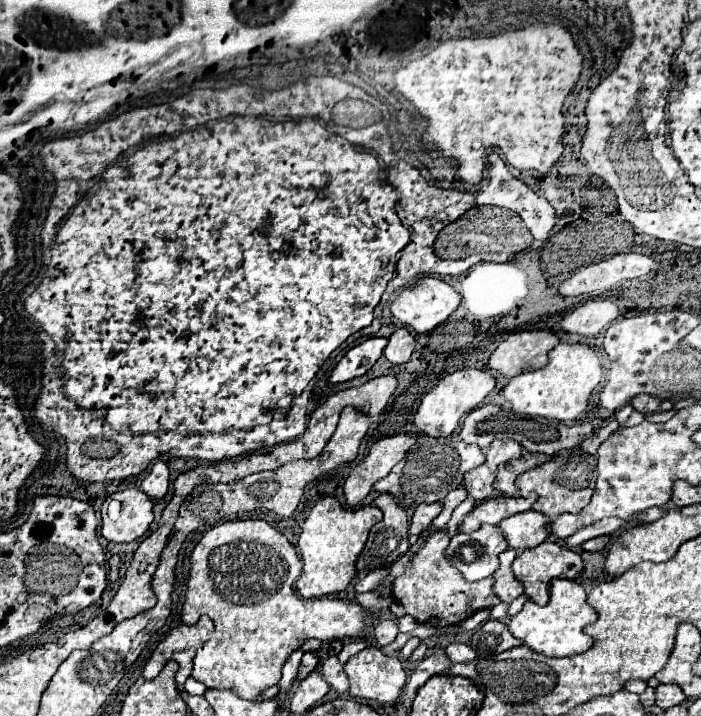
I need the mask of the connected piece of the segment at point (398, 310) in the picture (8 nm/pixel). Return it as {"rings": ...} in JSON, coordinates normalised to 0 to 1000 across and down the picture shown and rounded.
{"rings":[[[601,387],[589,401],[575,404],[558,423],[558,437],[561,443],[566,443],[578,457],[583,457],[586,462],[595,465],[612,465],[618,462],[623,454],[635,451],[638,443],[652,432],[658,415],[655,409],[638,398],[632,390],[623,387]]]}

